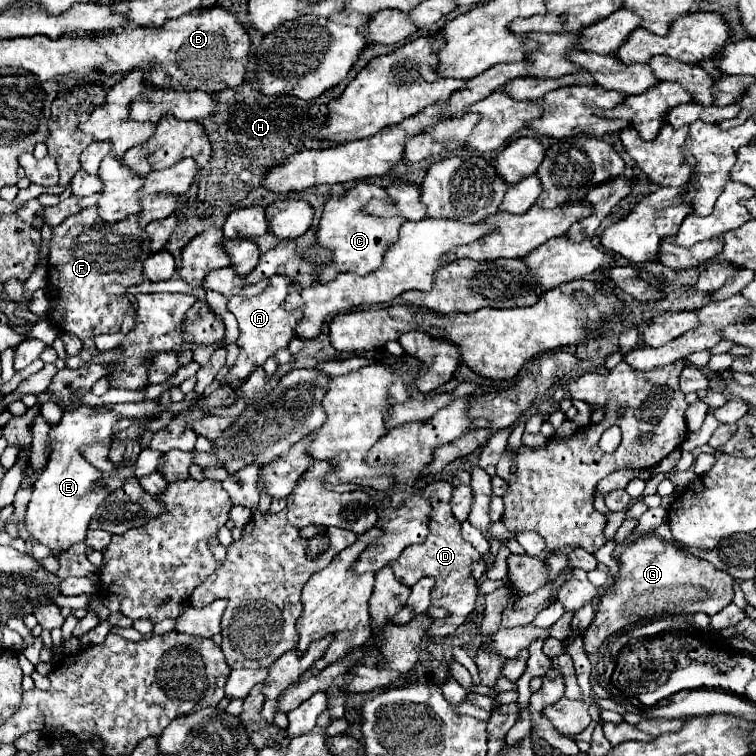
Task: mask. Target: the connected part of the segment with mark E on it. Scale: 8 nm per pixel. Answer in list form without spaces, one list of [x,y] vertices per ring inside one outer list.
[[[73,399],[71,405],[65,407],[65,413],[57,425],[51,429],[51,455],[47,461],[47,469],[37,479],[33,487],[33,497],[25,513],[25,527],[31,539],[51,549],[53,557],[67,553],[75,543],[85,539],[89,529],[91,515],[109,495],[107,489],[91,491],[91,485],[101,477],[101,471],[93,467],[87,459],[81,457],[81,445],[93,443],[109,443],[111,427],[119,421],[115,413],[103,411],[101,415],[91,415],[95,407],[79,405],[79,399]]]

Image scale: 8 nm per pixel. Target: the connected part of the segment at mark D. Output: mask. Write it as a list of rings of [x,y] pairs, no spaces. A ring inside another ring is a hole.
[[[434,481],[424,489],[424,493],[429,494],[432,505],[432,511],[429,513],[429,535],[421,545],[407,547],[399,555],[399,559],[391,563],[391,567],[395,577],[403,581],[403,585],[415,585],[421,577],[435,579],[435,587],[431,589],[431,615],[435,625],[431,625],[425,633],[427,637],[443,637],[443,635],[453,635],[455,629],[475,609],[477,581],[471,575],[471,563],[477,561],[481,555],[477,555],[477,551],[463,541],[461,525],[451,513],[449,502],[453,491],[452,485],[445,481]],[[439,609],[447,609],[447,611],[437,613]]]

